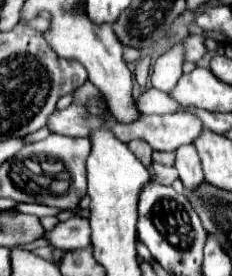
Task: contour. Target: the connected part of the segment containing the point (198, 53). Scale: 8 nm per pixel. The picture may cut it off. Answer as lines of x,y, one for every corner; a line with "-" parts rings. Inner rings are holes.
192,35
192,37
186,37
186,41
184,41
184,59
186,61
192,61
192,63
196,63
204,53
206,53
206,49
204,49
204,35

